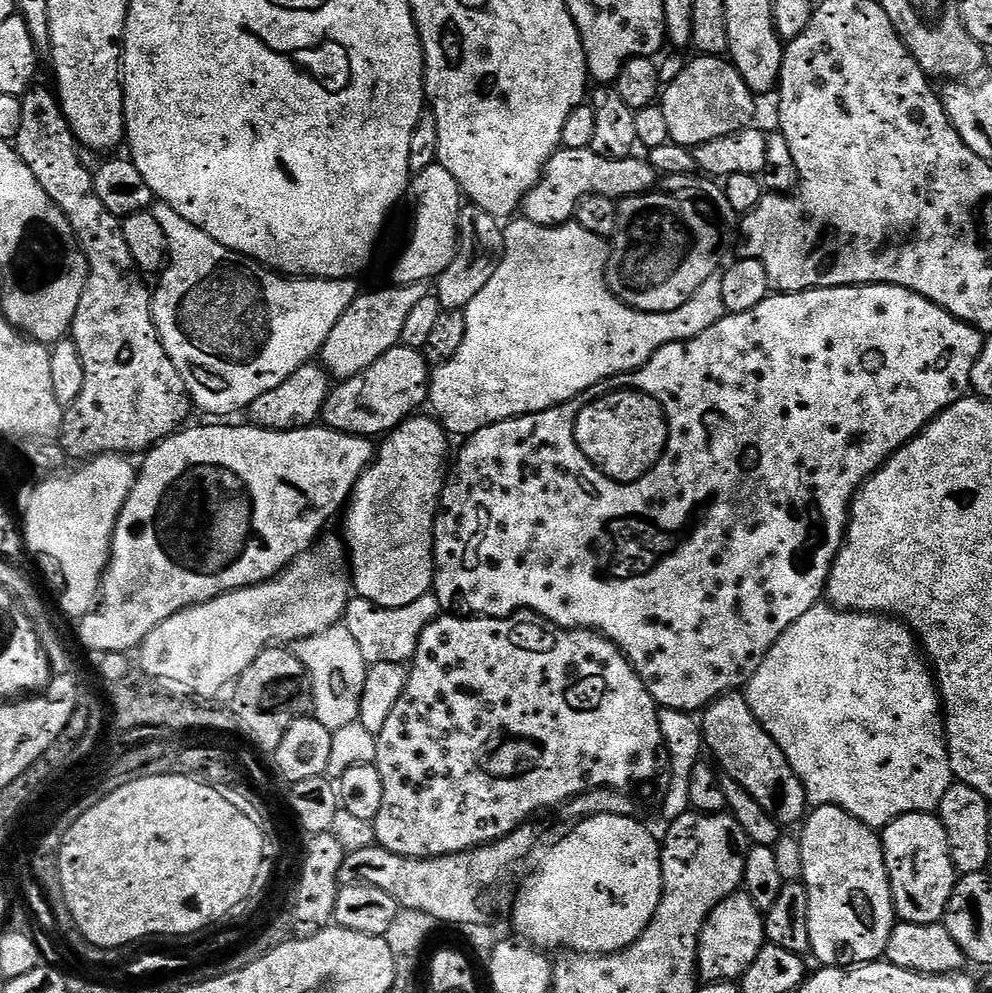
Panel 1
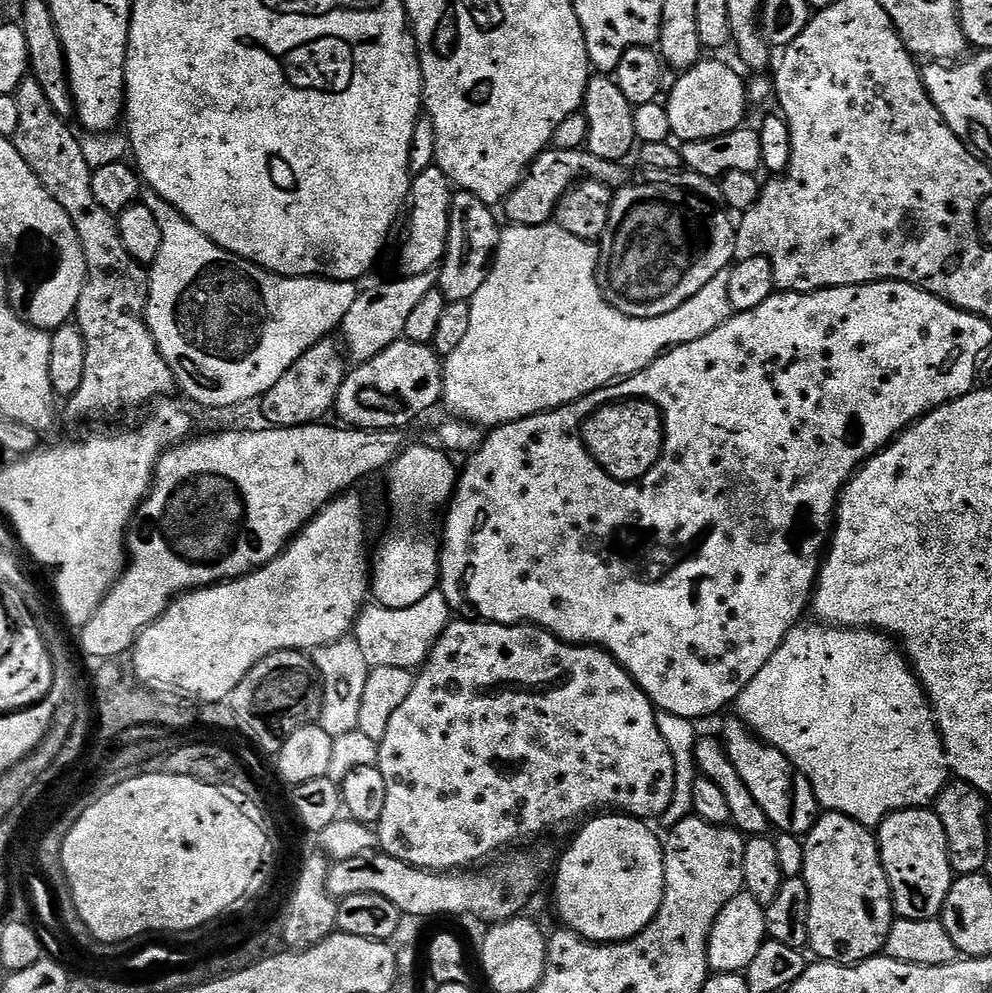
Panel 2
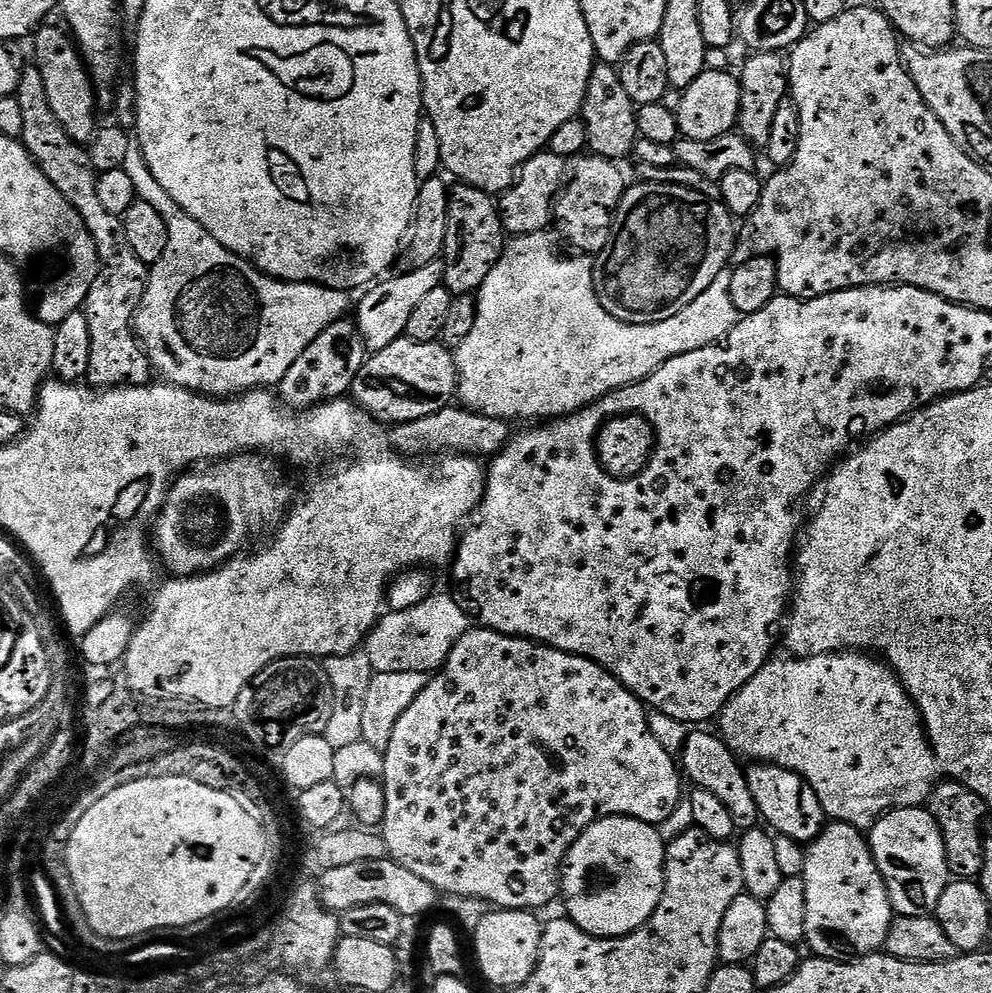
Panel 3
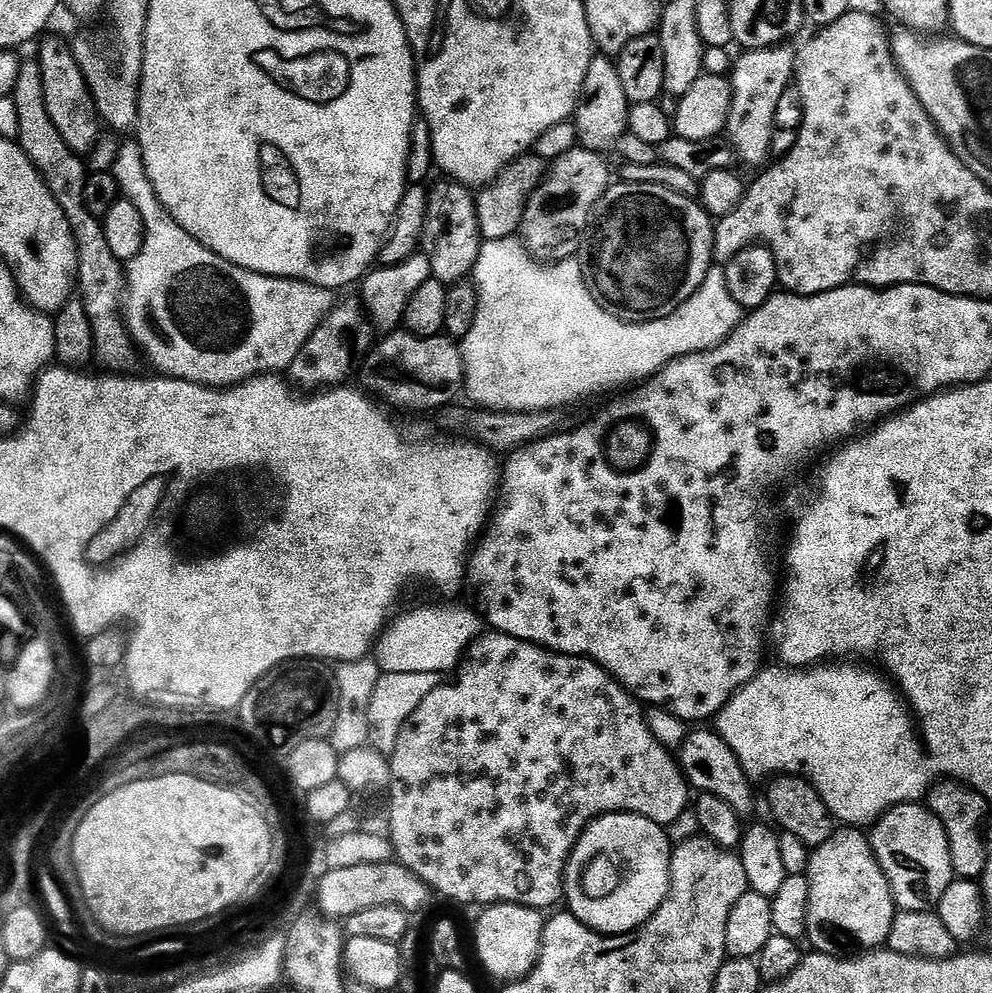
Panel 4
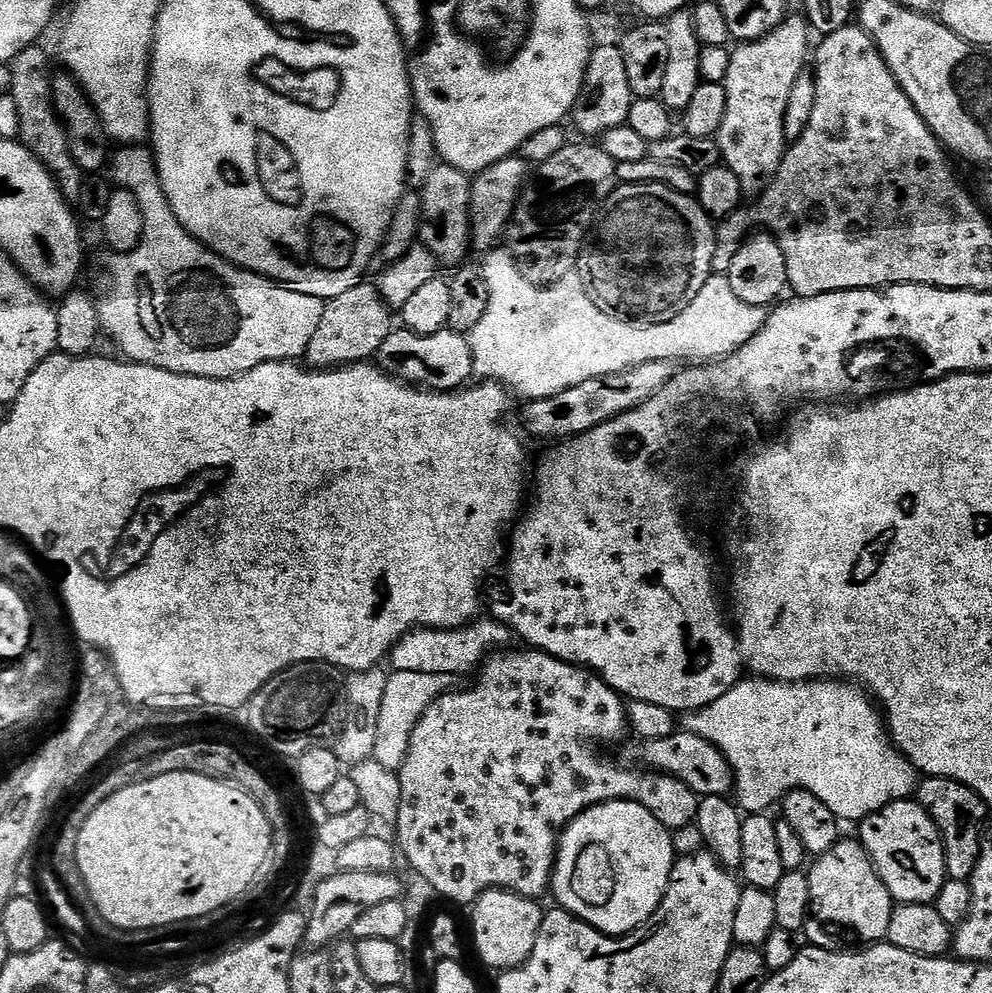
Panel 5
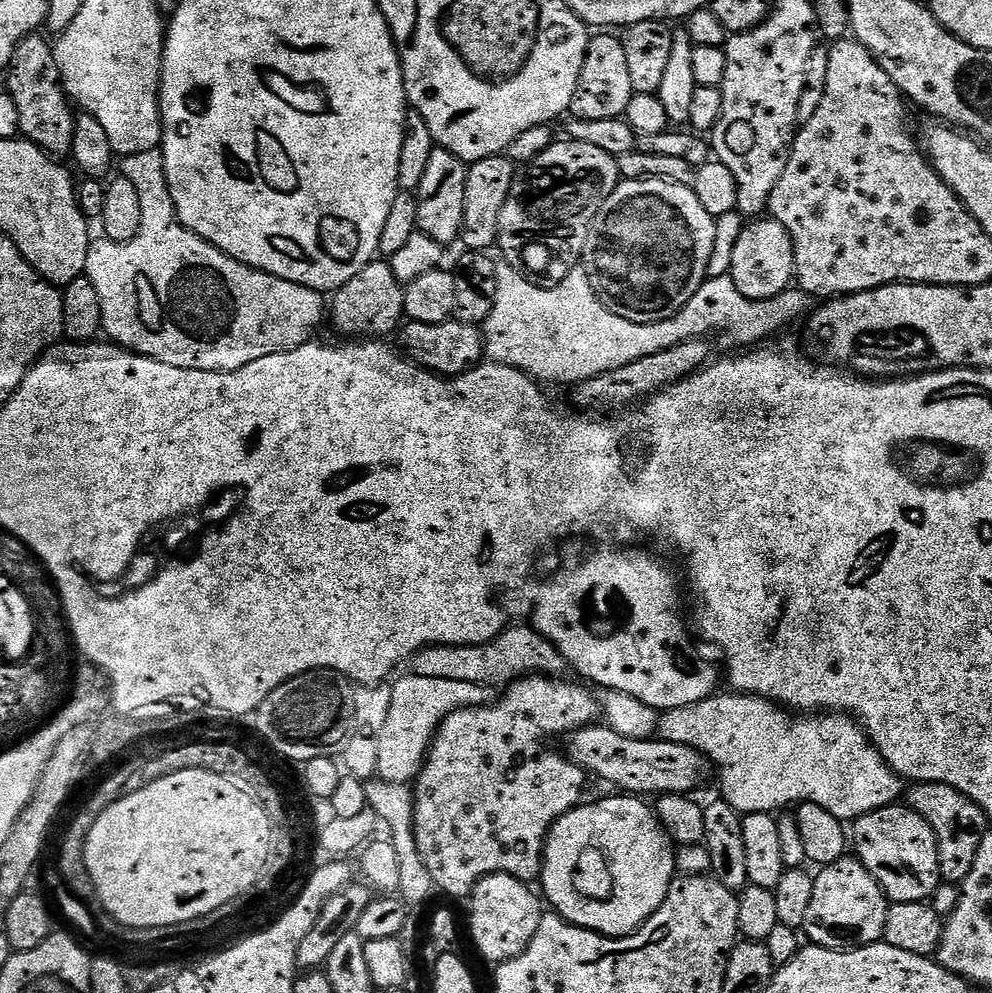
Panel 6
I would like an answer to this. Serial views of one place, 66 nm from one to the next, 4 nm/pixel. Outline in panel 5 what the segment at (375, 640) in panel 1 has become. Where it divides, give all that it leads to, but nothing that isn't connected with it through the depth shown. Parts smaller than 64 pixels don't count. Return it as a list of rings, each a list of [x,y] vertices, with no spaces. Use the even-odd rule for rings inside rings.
[[[492,618],[487,619],[484,621],[481,619],[475,626],[465,626],[459,630],[413,631],[392,649],[390,653],[391,671],[450,674],[454,678],[460,678],[460,676],[466,675],[467,672],[475,673],[493,652],[511,645],[508,643],[514,640],[513,633],[505,624]],[[476,626],[477,628],[472,628]]]

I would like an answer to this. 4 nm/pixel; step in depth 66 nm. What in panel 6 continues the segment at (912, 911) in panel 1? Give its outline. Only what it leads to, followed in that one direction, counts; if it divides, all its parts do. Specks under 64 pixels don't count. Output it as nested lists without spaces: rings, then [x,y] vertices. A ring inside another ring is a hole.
[[[893,806],[879,808],[861,816],[850,828],[855,855],[879,882],[884,895],[893,904],[928,902],[942,883],[936,835],[931,826],[913,808]]]

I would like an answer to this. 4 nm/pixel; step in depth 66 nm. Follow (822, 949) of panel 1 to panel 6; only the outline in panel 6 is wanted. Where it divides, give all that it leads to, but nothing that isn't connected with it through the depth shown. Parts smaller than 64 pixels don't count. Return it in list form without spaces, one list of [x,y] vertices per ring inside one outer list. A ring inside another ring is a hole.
[[[845,858],[833,864],[825,864],[815,873],[814,898],[810,898],[810,910],[806,914],[803,928],[817,948],[865,948],[867,944],[883,941],[889,903],[879,882],[872,877],[870,870],[866,870],[864,863],[858,858]]]

